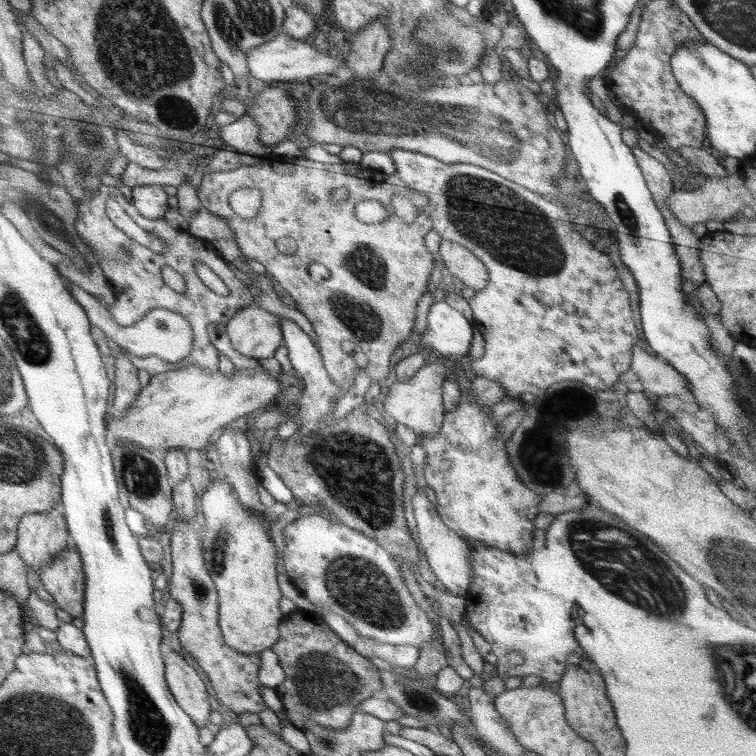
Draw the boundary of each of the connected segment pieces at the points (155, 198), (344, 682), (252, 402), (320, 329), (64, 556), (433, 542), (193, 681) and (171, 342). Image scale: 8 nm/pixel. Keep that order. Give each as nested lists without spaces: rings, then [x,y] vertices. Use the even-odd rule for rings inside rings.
[[[160,184],[136,186],[132,194],[133,205],[148,219],[163,218],[164,213],[170,210],[167,203],[170,196]]]
[[[294,609],[284,616],[279,624],[279,635],[280,638],[271,649],[278,655],[285,672],[285,679],[282,684],[273,689],[290,716],[289,720],[292,721],[290,724],[301,731],[306,728],[310,720],[328,730],[336,730],[336,732],[346,730],[352,724],[352,715],[357,711],[358,705],[376,691],[382,690],[379,669],[366,656],[349,647],[325,623],[318,612],[309,614],[303,609]]]
[[[189,366],[180,370],[170,370],[163,374],[152,376],[150,384],[140,390],[140,394],[121,415],[110,415],[107,422],[107,434],[112,436],[111,444],[118,442],[133,442],[156,455],[164,456],[171,448],[204,449],[208,437],[218,428],[226,427],[229,422],[248,415],[254,410],[268,409],[267,404],[273,402],[280,392],[280,380],[270,375],[272,371],[253,371],[250,368],[235,368],[230,377],[222,372],[209,372],[199,366]]]
[[[304,157],[293,158],[291,161],[270,162],[262,159],[252,166],[240,166],[232,170],[221,170],[214,174],[202,177],[198,198],[202,208],[221,216],[227,225],[233,230],[236,244],[240,248],[243,258],[259,262],[266,268],[278,284],[296,301],[299,311],[312,323],[318,336],[320,354],[323,365],[332,379],[334,385],[347,392],[354,384],[357,368],[363,367],[364,372],[372,383],[384,382],[390,371],[390,358],[394,350],[407,342],[410,338],[414,321],[417,319],[418,302],[424,292],[427,291],[428,280],[435,268],[433,254],[425,245],[426,234],[433,229],[433,222],[424,212],[407,223],[394,213],[384,222],[373,225],[360,222],[355,217],[355,206],[365,200],[380,201],[390,212],[392,211],[391,200],[397,194],[407,196],[411,203],[422,210],[428,206],[429,200],[425,194],[411,190],[402,182],[398,174],[386,175],[380,171],[363,168],[361,174],[352,175],[344,172],[339,164],[324,164],[314,162]],[[248,187],[261,192],[261,209],[254,218],[242,218],[229,206],[229,196],[238,189]],[[337,188],[346,188],[348,197],[343,203],[333,203],[330,195]],[[307,194],[312,194],[315,200],[310,200]],[[280,237],[290,237],[296,241],[297,250],[292,255],[280,253],[276,249],[275,241]],[[312,263],[323,264],[330,272],[328,278],[314,282],[308,274],[308,267]],[[342,342],[352,342],[356,349],[360,350],[363,361],[354,361],[343,349]]]
[[[70,548],[61,550],[61,554],[57,554],[39,573],[41,582],[58,608],[72,617],[81,617],[85,601],[85,574],[79,552]]]
[[[423,489],[412,497],[412,504],[415,525],[418,531],[417,541],[419,546],[423,548],[428,564],[437,576],[440,586],[456,596],[466,597],[473,577],[473,570],[471,570],[471,564],[469,564],[470,550],[466,545],[466,541],[458,536],[457,532],[444,526],[434,503],[428,499]]]
[[[177,646],[170,652],[165,662],[165,679],[172,696],[189,714],[192,723],[198,729],[209,722],[211,711],[215,704],[206,692],[206,686],[200,679],[198,671],[188,665],[180,655]]]
[[[68,280],[67,282],[70,291],[72,291],[70,294],[84,308],[91,325],[101,328],[105,336],[109,336],[113,344],[118,345],[120,349],[124,348],[126,352],[134,354],[136,357],[144,358],[154,355],[171,363],[182,360],[191,353],[193,328],[182,316],[176,314],[176,312],[167,309],[154,309],[148,315],[144,316],[142,321],[136,323],[136,325],[120,326],[120,324],[116,324],[112,320],[107,307],[103,306],[94,295],[85,292],[80,286],[75,286]]]

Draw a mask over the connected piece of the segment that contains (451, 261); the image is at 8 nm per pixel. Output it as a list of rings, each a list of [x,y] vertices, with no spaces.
[[[442,240],[438,254],[442,256],[446,269],[461,286],[480,291],[488,285],[489,273],[484,263],[464,246]]]

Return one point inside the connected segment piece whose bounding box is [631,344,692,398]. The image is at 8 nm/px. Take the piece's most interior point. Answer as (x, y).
(657, 377)

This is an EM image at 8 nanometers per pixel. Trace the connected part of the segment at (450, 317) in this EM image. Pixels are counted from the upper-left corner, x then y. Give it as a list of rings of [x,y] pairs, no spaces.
[[[436,302],[430,307],[428,312],[428,325],[421,334],[421,346],[430,348],[433,355],[442,354],[445,356],[460,356],[466,354],[473,339],[474,324],[468,322],[466,318],[446,304],[446,302]]]

